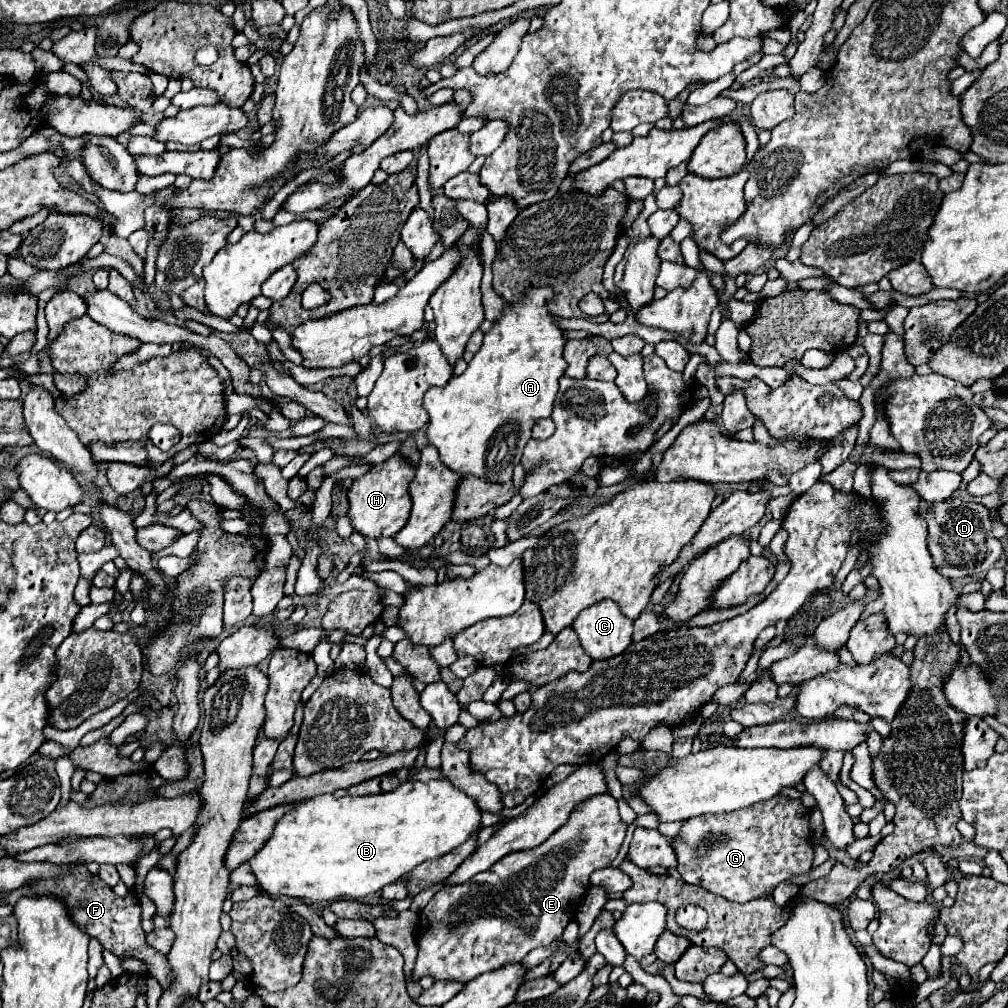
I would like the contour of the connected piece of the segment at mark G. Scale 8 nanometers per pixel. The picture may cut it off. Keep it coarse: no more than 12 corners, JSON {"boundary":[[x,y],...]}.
{"boundary":[[776,795],[674,837],[690,885],[748,903],[812,867],[810,811]]}

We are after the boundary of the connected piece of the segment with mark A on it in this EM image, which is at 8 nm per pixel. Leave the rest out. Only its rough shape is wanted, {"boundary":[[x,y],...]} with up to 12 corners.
{"boundary":[[548,287],[424,397],[460,475],[512,481],[566,361]]}

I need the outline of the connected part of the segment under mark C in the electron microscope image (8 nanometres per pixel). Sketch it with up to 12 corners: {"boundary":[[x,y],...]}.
{"boundary":[[612,599],[574,619],[592,659],[616,657],[632,639],[632,621]]}

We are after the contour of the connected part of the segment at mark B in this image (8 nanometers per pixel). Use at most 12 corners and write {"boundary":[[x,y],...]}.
{"boundary":[[448,777],[318,795],[250,859],[270,895],[366,897],[480,829]]}

